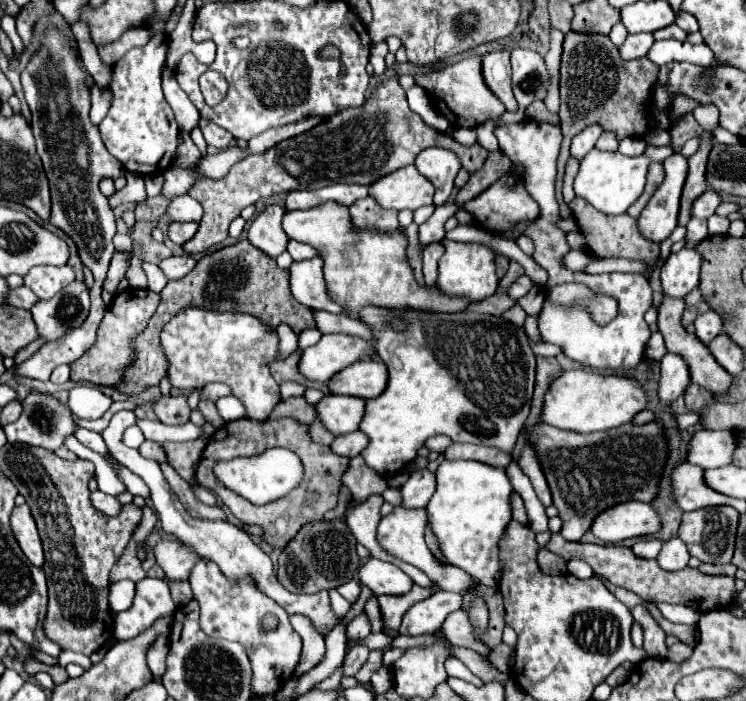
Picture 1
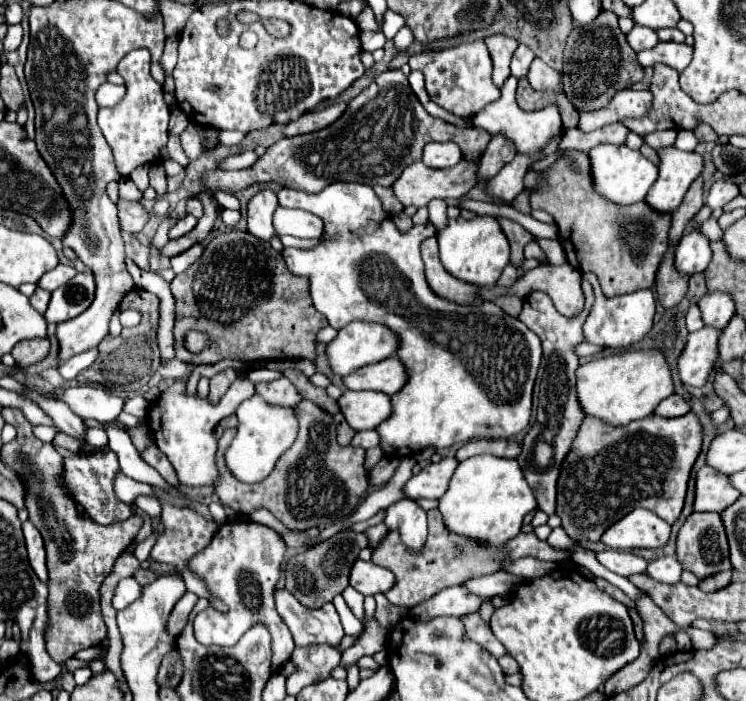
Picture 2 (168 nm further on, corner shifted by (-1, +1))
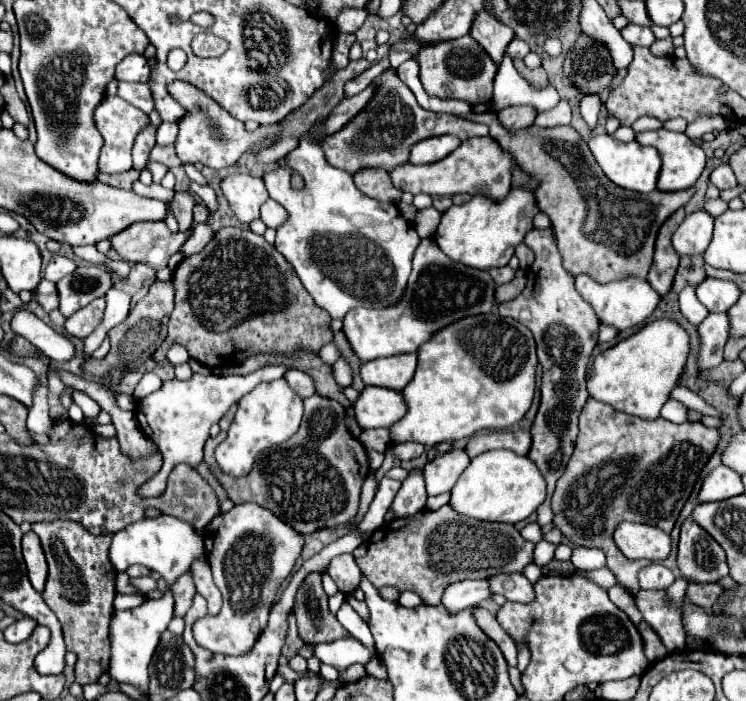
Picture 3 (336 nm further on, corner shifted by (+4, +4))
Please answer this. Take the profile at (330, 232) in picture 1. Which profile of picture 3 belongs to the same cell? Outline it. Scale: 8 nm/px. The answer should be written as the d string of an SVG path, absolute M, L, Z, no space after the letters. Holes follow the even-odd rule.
M268 200L262 208L260 208L260 218L262 218L262 222L268 226L268 228L278 228L284 220L286 220L286 210L280 206L280 204L276 204L274 200Z

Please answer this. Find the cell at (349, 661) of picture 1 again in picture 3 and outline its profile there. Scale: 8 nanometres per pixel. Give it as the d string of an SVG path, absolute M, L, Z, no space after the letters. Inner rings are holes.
M378 656L372 658L372 662L366 666L366 672L368 672L370 676L376 676L376 678L388 678L386 666L384 666L384 662L382 662Z

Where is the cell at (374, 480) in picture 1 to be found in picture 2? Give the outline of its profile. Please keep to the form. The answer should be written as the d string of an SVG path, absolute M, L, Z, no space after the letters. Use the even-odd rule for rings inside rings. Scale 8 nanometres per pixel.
M375 447L375 449L367 449L367 453L365 453L365 471L367 471L367 475L371 473L371 469L379 463L379 459L383 457L383 451L381 451L381 447Z

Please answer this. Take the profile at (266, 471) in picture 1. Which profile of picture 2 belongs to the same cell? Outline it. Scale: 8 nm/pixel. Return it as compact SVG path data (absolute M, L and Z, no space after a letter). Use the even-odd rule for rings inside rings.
M178 381L161 393L155 406L148 412L150 432L157 447L170 463L173 463L181 485L209 485L217 483L217 461L215 461L215 437L213 431L219 422L235 413L237 405L249 399L253 391L251 381L235 381L218 404L212 404L207 398L201 399L197 394L187 395L186 383ZM153 410L156 410L153 414ZM167 440L167 443L166 443Z

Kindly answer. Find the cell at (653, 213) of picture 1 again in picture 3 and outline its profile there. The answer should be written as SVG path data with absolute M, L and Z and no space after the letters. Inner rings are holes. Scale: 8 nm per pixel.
M660 128L654 132L638 132L636 140L644 146L654 146L662 156L658 190L686 190L700 178L706 154L702 148L692 144L686 134Z

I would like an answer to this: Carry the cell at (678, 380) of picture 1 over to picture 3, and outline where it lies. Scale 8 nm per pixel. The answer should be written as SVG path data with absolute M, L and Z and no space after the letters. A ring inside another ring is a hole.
M726 312L710 314L700 326L698 332L702 334L702 348L698 356L698 366L702 372L718 366L722 358L722 350L726 340L730 338L730 320Z

